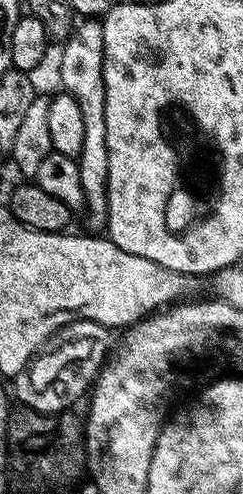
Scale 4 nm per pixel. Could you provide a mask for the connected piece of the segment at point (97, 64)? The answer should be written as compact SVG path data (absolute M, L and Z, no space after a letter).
M82 19L75 24L64 44L61 46L64 59L60 66L61 92L72 95L80 107L84 118L84 147L78 152L80 183L84 183L86 203L84 214L91 230L102 231L106 228L106 184L108 183L108 139L104 127L104 31L101 20Z

